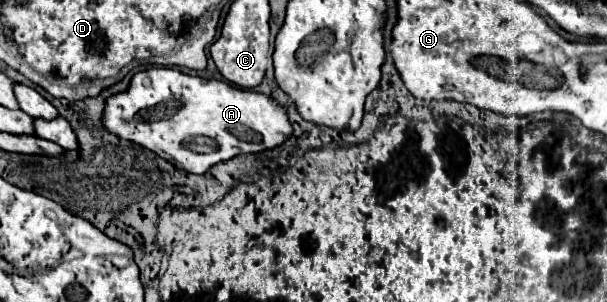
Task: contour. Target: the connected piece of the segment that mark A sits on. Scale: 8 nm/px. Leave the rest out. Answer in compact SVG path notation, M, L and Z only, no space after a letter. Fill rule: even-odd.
M150 68L142 70L132 78L132 84L126 92L112 96L106 102L104 126L120 138L128 138L160 158L172 162L180 170L192 174L204 174L214 164L226 162L240 154L260 154L282 146L294 132L286 108L276 104L270 96L260 92L242 90L222 80L206 80L200 76L188 76L176 68Z

